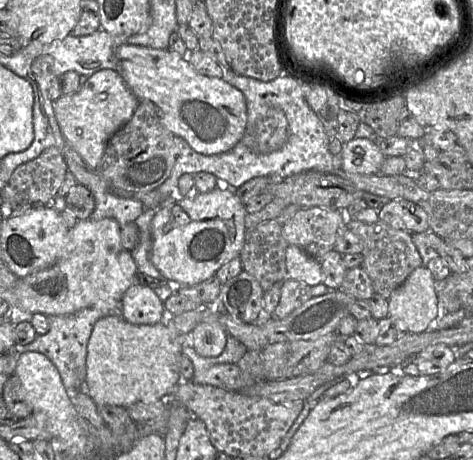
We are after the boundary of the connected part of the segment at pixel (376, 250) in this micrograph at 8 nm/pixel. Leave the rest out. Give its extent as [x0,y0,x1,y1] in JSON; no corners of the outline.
[346,219,422,299]

